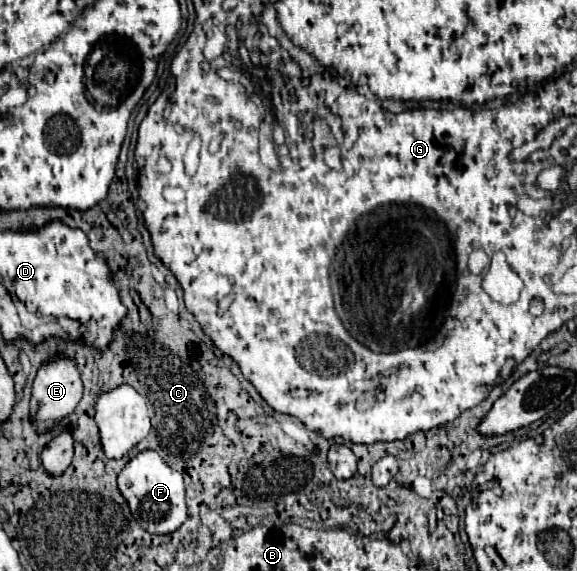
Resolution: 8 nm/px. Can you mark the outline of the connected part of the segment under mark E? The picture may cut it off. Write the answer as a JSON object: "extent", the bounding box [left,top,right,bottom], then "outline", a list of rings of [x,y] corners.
{"extent":[30,353,84,431],"outline":[[[56,353],[56,357],[52,361],[42,363],[42,367],[38,369],[36,379],[34,379],[32,399],[30,399],[30,411],[32,411],[32,417],[38,425],[38,429],[40,431],[52,429],[62,417],[70,415],[76,409],[76,405],[80,403],[82,393],[84,393],[82,377],[80,377],[80,371],[78,371],[78,365],[74,359],[66,357],[64,353]]]}

